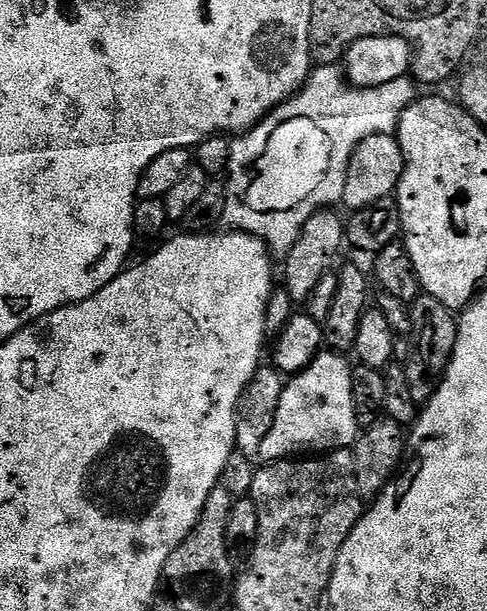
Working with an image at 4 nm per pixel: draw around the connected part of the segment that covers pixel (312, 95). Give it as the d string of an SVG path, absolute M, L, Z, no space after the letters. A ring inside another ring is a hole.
M316 64L307 84L295 96L278 105L255 128L231 141L231 167L225 177L227 202L222 224L228 230L261 238L272 254L286 255L314 213L342 202L347 169L351 166L356 147L371 137L394 134L398 130L401 115L416 100L415 89L416 82L410 76L393 79L393 83L385 83L385 87L357 89L338 64ZM323 149L327 152L327 170L324 173Z

